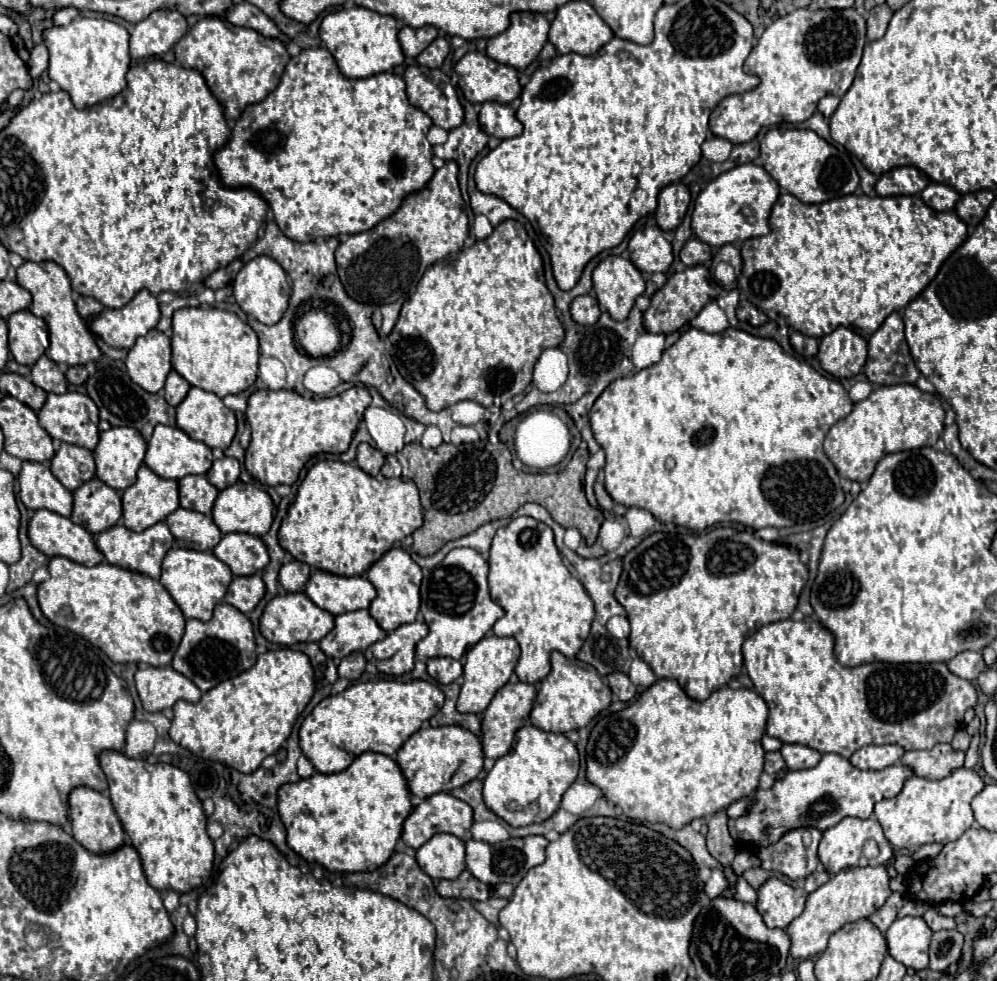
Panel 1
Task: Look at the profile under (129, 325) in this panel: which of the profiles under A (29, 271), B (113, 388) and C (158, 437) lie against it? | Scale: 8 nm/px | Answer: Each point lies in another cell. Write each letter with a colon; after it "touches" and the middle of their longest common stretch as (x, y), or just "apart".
A: touches (90, 329)
B: apart
C: apart

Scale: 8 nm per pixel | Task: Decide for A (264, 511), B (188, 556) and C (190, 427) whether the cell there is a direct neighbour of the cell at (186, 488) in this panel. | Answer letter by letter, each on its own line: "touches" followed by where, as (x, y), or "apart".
A: touches (214, 502)
B: apart
C: apart

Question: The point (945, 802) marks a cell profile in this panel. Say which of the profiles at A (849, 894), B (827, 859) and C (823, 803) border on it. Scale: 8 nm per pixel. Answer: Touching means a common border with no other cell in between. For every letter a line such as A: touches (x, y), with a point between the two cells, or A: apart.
A: apart
B: touches (879, 823)
C: touches (892, 796)

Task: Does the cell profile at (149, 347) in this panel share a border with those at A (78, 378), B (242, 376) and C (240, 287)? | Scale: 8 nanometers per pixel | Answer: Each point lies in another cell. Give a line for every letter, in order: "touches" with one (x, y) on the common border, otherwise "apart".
A: apart
B: touches (171, 350)
C: apart

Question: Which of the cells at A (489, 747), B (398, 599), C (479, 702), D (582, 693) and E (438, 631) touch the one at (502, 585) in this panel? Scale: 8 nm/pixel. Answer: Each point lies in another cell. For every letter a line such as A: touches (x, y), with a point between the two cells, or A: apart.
A: touches (525, 682)
B: apart
C: touches (518, 645)
D: touches (550, 662)
E: touches (490, 595)

